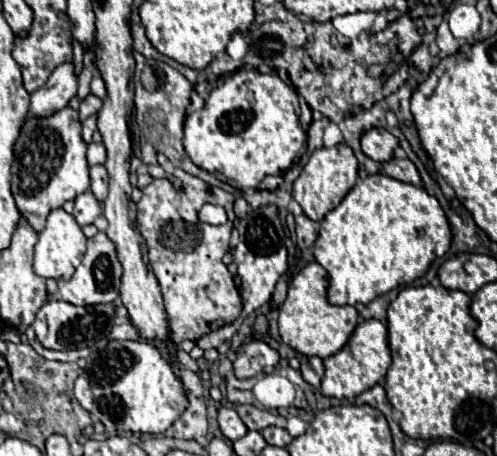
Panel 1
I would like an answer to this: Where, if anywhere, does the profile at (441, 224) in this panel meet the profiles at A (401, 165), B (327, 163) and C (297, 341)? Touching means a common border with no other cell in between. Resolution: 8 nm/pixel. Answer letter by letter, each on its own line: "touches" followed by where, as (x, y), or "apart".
A: touches (399, 180)
B: touches (339, 202)
C: touches (327, 286)

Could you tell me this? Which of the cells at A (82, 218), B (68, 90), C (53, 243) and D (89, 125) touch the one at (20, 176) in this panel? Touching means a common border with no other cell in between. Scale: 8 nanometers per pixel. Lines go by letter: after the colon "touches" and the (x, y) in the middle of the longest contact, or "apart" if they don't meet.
A: touches (80, 193)
B: touches (48, 116)
C: touches (47, 216)
D: touches (81, 134)

